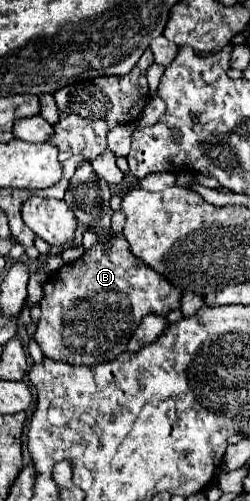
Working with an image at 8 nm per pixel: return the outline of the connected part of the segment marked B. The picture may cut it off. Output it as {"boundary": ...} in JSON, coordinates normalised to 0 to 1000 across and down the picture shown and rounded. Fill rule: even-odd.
{"boundary":[[[456,473],[440,481],[392,481],[312,521],[264,525],[192,557],[192,565],[176,569],[168,633],[152,641],[136,677],[192,717],[264,721],[280,729],[392,729],[448,721],[504,701],[504,681],[528,673],[536,657],[552,657],[552,645],[576,629],[672,629],[712,613],[720,585],[648,549],[552,521],[552,513],[520,505],[496,473]]]}

